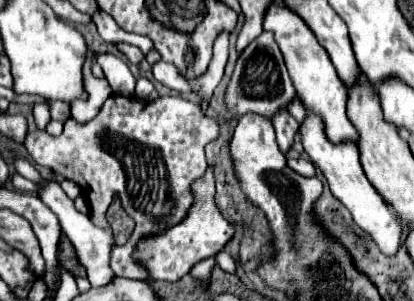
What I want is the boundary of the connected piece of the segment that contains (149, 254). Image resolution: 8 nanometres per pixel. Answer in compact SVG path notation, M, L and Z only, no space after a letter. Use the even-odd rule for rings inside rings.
M210 167L206 175L192 185L192 191L196 197L196 205L190 209L188 217L182 223L166 229L162 235L142 239L134 253L136 261L148 267L150 279L178 281L188 273L188 269L192 269L192 265L196 265L196 261L216 257L226 247L226 243L230 243L230 239L234 237L234 225L226 221L218 211L218 207L214 205L214 175Z

